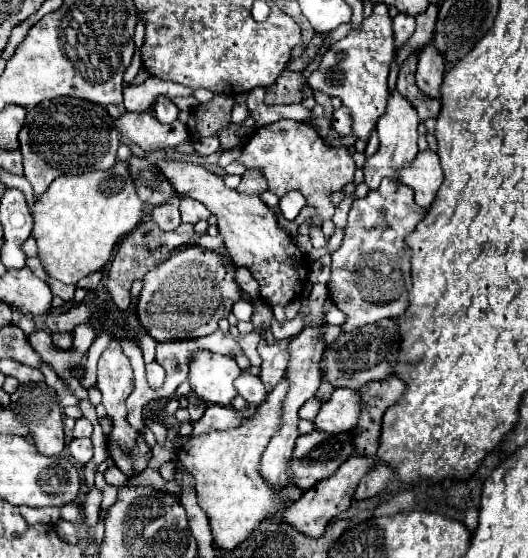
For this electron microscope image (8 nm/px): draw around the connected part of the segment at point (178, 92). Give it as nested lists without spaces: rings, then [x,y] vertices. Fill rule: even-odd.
[[[150,76],[144,84],[138,84],[138,86],[130,84],[124,88],[124,106],[130,112],[148,112],[148,108],[160,94],[168,98],[176,98],[176,96],[192,96],[192,90],[180,84],[164,82]]]

